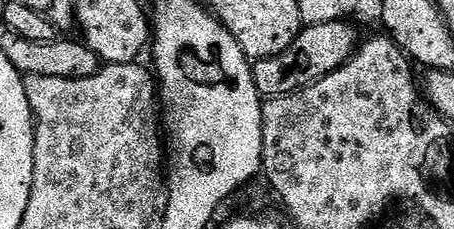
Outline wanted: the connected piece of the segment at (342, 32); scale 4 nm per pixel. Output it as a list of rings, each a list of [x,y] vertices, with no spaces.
[[[342,20],[331,24],[315,24],[302,29],[299,36],[291,44],[291,48],[279,52],[279,56],[259,58],[252,63],[255,88],[260,92],[262,99],[278,98],[284,94],[294,94],[304,86],[315,84],[323,80],[351,57],[359,45],[357,30],[352,21]]]

